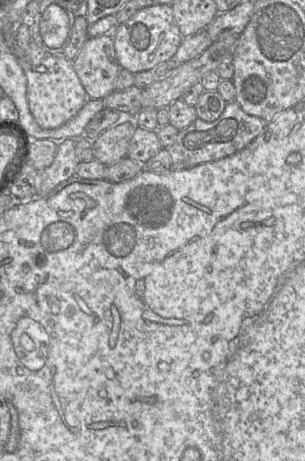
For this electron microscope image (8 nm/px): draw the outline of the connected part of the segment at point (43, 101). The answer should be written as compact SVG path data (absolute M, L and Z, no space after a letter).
M26 53L25 59L24 57L17 59L27 78L27 100L30 112L41 128L55 129L62 126L73 118L88 100L88 94L74 70L72 60L66 57L48 55L39 64L32 64L26 60Z

